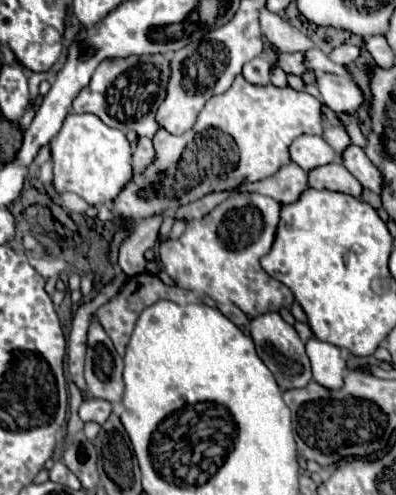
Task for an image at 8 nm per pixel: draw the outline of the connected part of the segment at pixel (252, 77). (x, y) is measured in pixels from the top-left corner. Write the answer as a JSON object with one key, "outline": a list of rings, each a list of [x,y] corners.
{"outline":[[[254,58],[244,66],[244,76],[252,84],[268,84],[270,82],[270,62],[264,58]]]}

